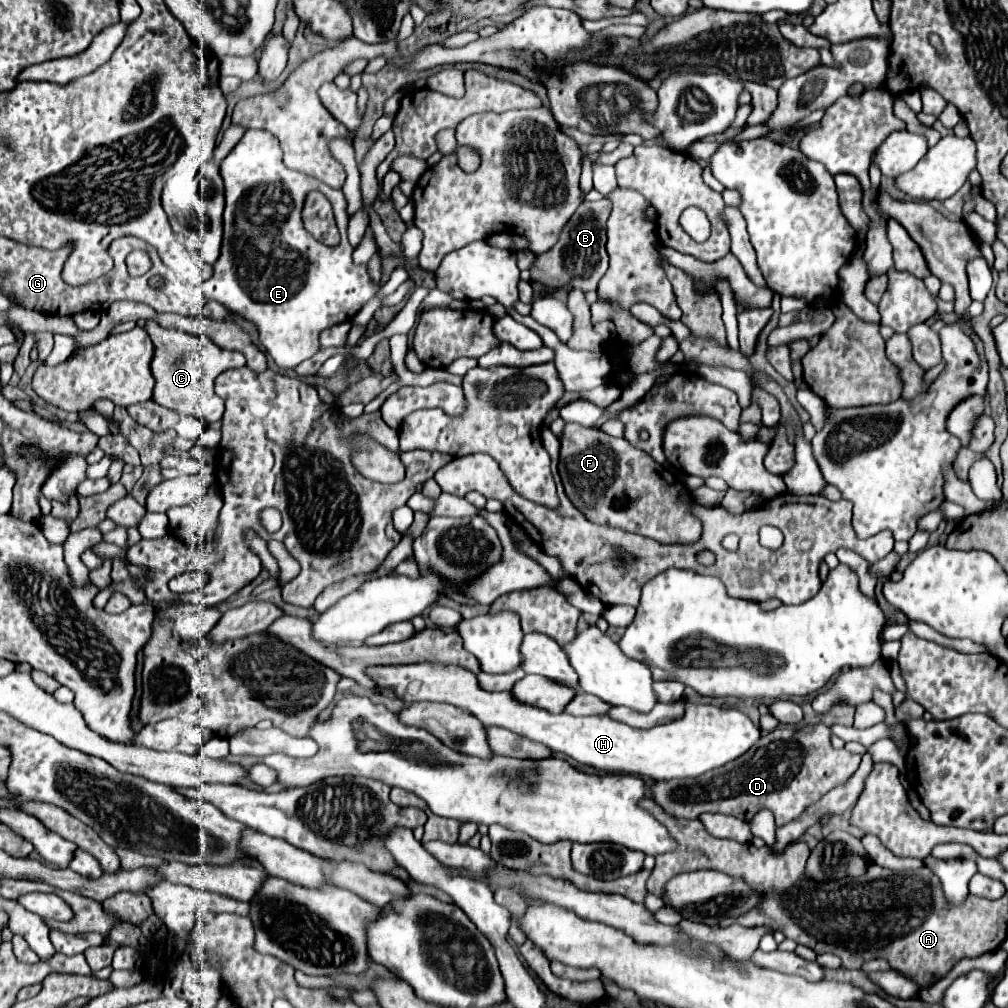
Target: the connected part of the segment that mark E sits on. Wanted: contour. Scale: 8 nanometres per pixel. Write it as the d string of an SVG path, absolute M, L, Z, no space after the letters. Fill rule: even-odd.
M246 130L242 140L232 148L232 152L220 164L220 174L224 180L224 194L226 194L224 240L222 240L222 254L214 266L214 276L202 286L204 296L226 306L236 318L252 322L258 330L260 346L272 356L272 360L280 368L294 368L300 362L312 358L320 350L318 344L320 330L332 324L352 320L368 304L368 300L372 300L378 294L378 290L382 290L390 274L398 268L398 260L394 256L380 256L382 278L378 284L370 278L366 264L354 264L352 246L346 236L348 212L346 212L344 192L330 188L328 184L320 182L314 176L288 170L282 164L278 138L266 130ZM312 190L322 192L334 206L336 224L342 236L342 242L338 246L326 246L304 230L302 206L304 206L304 198Z

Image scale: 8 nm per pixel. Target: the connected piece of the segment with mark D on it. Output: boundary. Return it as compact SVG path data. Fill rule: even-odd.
M816 724L816 726L804 726L804 728L776 728L768 734L764 734L754 746L752 750L748 750L744 756L736 758L734 762L728 762L704 776L698 778L684 778L684 780L668 780L668 782L656 782L654 784L654 800L672 816L676 818L686 818L686 820L694 820L704 812L722 812L722 814L730 814L736 816L744 822L750 822L760 810L772 810L776 826L786 826L788 822L792 822L794 818L800 818L800 814L816 804L824 794L828 794L834 786L846 782L858 768L862 756L860 754L852 754L846 748L834 748L832 742L832 732L828 726L824 724Z

